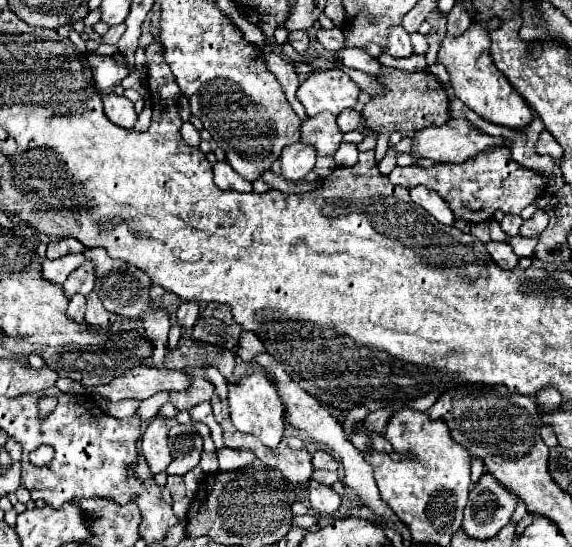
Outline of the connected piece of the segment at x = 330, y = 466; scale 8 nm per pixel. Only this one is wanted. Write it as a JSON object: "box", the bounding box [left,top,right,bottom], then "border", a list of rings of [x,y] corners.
{"box":[313,451,339,471],"border":[[[317,451],[313,455],[313,467],[315,469],[327,469],[327,471],[337,471],[339,463],[337,459],[333,459],[333,455],[329,455],[327,451]]]}

